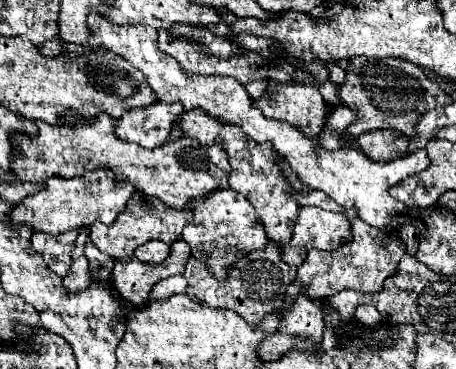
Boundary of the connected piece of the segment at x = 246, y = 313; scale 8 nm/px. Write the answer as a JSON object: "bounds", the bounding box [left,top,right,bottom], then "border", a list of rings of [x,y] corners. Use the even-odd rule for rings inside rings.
{"bounds":[184,240,296,324],"border":[[[270,240],[264,250],[250,252],[246,258],[236,262],[230,268],[228,278],[224,282],[218,282],[210,272],[206,272],[206,266],[194,256],[188,258],[184,276],[188,280],[186,294],[192,300],[196,300],[198,304],[208,304],[212,308],[230,308],[236,314],[240,314],[244,320],[256,324],[258,320],[264,318],[266,312],[274,308],[282,308],[284,292],[292,284],[292,278],[296,276],[296,268],[280,260],[280,248]]]}

